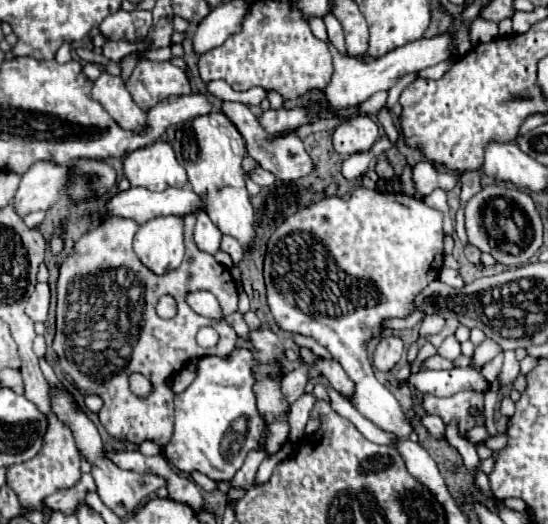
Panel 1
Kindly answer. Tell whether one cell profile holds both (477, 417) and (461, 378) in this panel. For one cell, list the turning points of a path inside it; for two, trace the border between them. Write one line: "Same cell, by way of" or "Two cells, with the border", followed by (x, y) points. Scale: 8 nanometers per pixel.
Two cells, with the border (419, 395), (431, 393), (432, 395), (437, 395), (438, 397), (451, 397), (452, 395), (455, 395), (456, 393), (459, 393), (463, 390), (487, 390)

